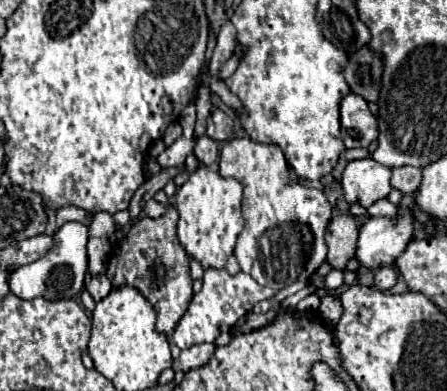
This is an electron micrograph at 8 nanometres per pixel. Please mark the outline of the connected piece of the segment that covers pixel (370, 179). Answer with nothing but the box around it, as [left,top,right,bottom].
[341,158,391,208]

